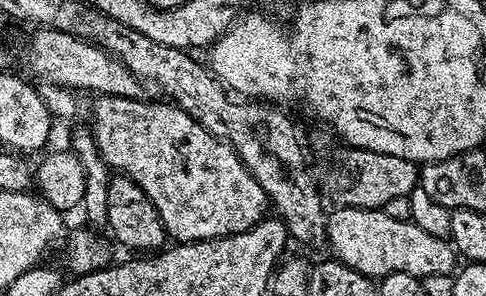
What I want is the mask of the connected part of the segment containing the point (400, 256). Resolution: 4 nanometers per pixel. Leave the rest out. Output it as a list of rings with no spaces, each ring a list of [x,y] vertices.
[[[356,206],[332,209],[327,216],[326,245],[331,246],[338,261],[372,280],[381,280],[393,272],[409,272],[409,276],[422,280],[451,274],[456,269],[457,251],[448,239],[429,236],[425,228],[417,228],[413,221],[393,220],[384,209],[362,210]]]

